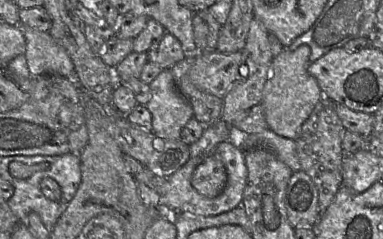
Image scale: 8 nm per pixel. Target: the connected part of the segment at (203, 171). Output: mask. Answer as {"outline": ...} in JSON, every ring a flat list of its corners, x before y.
{"outline":[[208,156,198,165,191,178,191,186,208,199,217,197,224,190,226,183,226,169,214,156]]}

